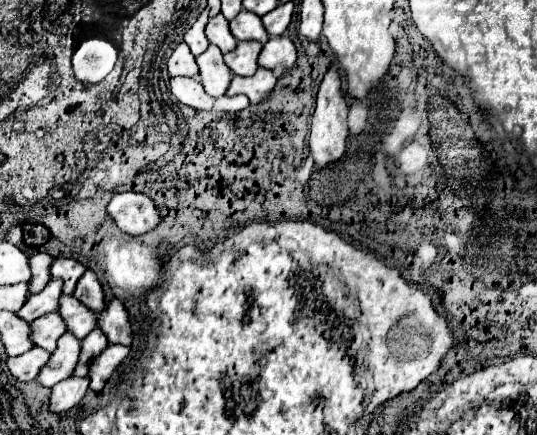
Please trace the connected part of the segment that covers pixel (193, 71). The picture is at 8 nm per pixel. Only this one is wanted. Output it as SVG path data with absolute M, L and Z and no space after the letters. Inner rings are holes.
M184 42L178 44L172 56L168 58L168 74L170 76L196 76L198 74L196 58L192 56L192 52L188 50Z

